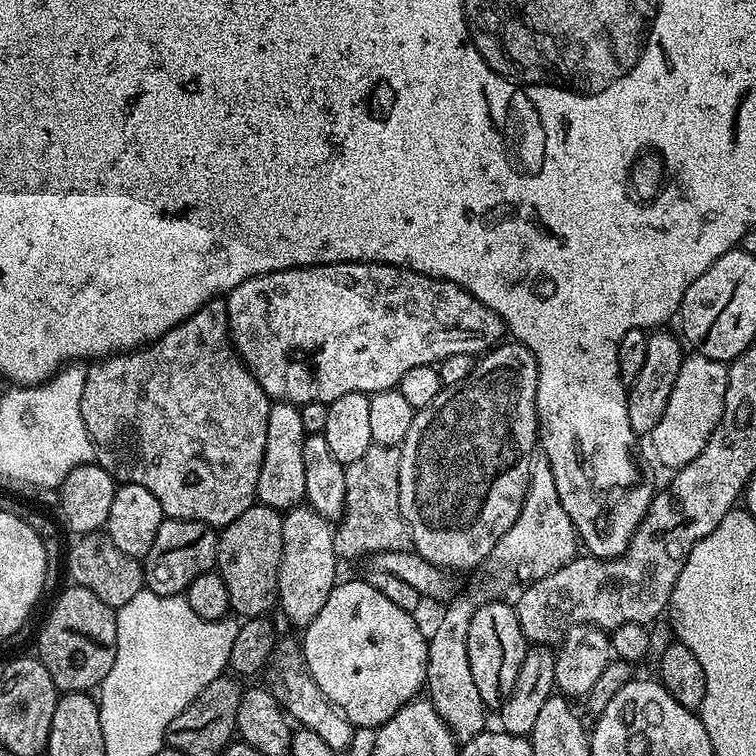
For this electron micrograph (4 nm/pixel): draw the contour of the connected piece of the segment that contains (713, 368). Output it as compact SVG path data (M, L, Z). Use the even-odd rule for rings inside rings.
M699 354L685 355L682 370L678 370L678 382L674 382L674 390L670 390L670 402L666 402L666 411L650 434L658 463L679 470L699 454L722 418L727 385L728 364L725 361Z

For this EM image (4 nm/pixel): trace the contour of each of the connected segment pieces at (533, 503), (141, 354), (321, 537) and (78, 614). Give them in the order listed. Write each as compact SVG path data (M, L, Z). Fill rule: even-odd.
M543 454L533 455L530 462L528 493L522 510L514 526L510 526L510 530L506 530L506 534L502 534L502 538L497 540L486 561L486 568L489 568L496 580L490 581L485 588L478 589L472 596L473 601L468 596L457 595L447 605L449 608L445 610L444 617L437 622L436 629L430 632L426 696L457 741L472 740L486 728L486 709L482 702L482 694L478 694L474 674L470 674L470 658L466 650L470 618L475 614L477 607L499 597L504 584L512 584L516 579L524 580L523 582L541 580L543 576L549 576L550 573L566 566L571 560L576 559L577 555L576 528L570 522L570 514L562 510L558 486L554 486L554 470L550 470L550 462Z
M217 298L211 300L208 304L203 304L193 316L186 318L181 324L174 326L166 334L162 334L158 339L152 341L152 343L145 344L142 348L134 348L130 352L117 352L115 356L106 356L97 359L95 362L87 365L87 370L86 390L82 390L82 422L86 422L86 430L92 439L95 463L101 464L116 481L120 484L146 486L146 490L150 490L150 494L154 494L154 498L158 498L158 502L162 506L165 517L173 520L200 520L203 524L211 524L212 527L217 530L224 528L230 522L234 522L234 518L238 518L238 514L242 514L252 504L257 503L256 491L258 490L258 474L262 470L262 458L266 454L266 418L268 417L270 398L262 390L262 386L254 378L252 371L244 365L244 359L237 354L236 348L232 344L232 335L228 332L228 305L223 299Z
M307 506L289 508L283 513L282 562L278 570L278 608L292 624L306 626L318 618L318 610L326 606L330 590L336 587L336 564L334 528L329 520L322 518Z
M79 586L68 589L57 598L40 628L35 651L38 659L50 670L57 693L86 692L99 689L114 666L118 642L116 609L106 606L98 594ZM40 651L40 652L39 652Z

